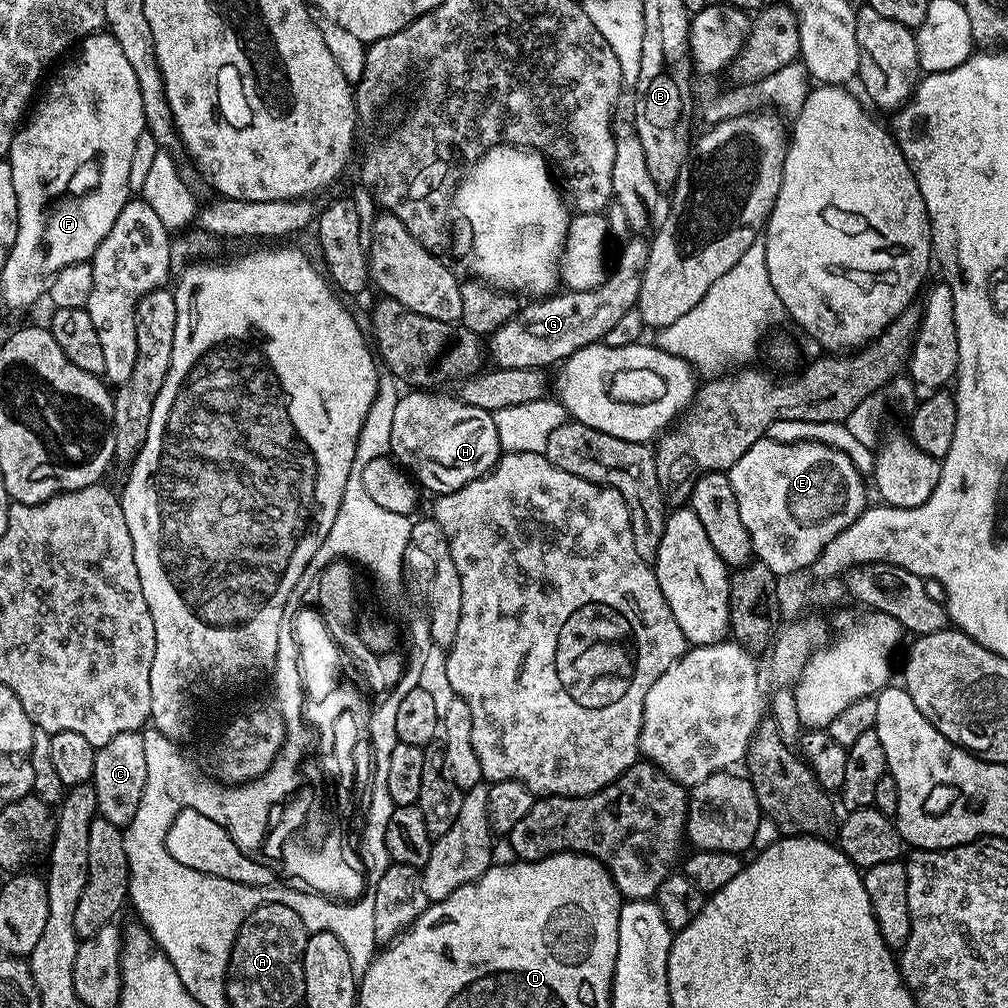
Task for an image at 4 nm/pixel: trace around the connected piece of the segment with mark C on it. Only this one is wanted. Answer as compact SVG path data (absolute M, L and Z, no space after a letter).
M141 733L117 734L115 738L108 738L106 746L96 749L94 774L90 783L96 795L99 819L114 822L114 826L121 830L127 828L138 811L146 785L145 747Z

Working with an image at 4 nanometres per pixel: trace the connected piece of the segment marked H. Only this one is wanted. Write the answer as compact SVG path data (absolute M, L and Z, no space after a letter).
M405 391L394 410L394 426L390 426L391 455L401 468L411 473L421 489L429 488L432 494L453 492L474 482L494 467L502 455L493 413L478 410L478 406L470 406L455 395L442 396L438 392L441 391Z

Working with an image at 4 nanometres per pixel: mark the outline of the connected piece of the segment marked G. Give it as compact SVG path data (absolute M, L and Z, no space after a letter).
M632 238L636 240L625 239L624 245L620 248L620 253L615 253L614 263L604 280L594 290L585 292L561 291L559 294L545 296L543 298L533 299L528 304L521 307L513 314L506 323L498 326L498 330L492 333L486 344L486 352L492 355L492 364L497 368L542 368L551 369L561 362L568 360L570 354L582 350L591 344L599 344L603 341L604 335L612 329L628 312L633 311L636 307L636 299L642 290L642 274L646 270L646 262L650 258L648 249L649 241L644 238Z

